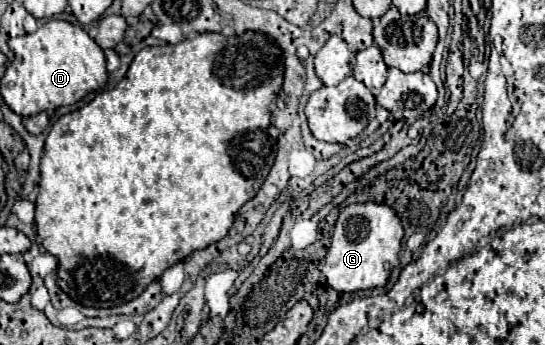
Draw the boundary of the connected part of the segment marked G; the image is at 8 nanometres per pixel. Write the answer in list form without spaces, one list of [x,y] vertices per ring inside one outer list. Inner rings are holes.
[[[355,202],[341,208],[333,226],[331,246],[327,250],[323,274],[337,292],[355,292],[385,286],[391,268],[399,264],[399,250],[403,240],[403,224],[397,212],[379,202]]]

